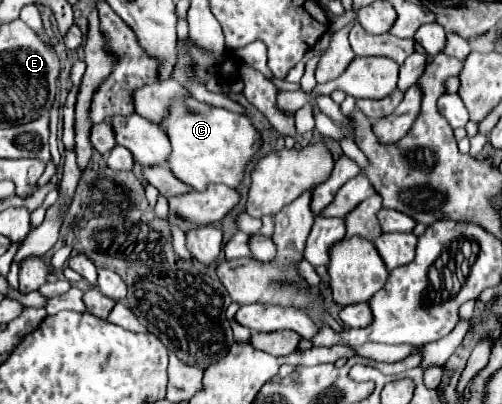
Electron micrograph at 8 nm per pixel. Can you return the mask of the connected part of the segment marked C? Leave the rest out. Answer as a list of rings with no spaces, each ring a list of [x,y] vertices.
[[[194,97],[186,103],[174,103],[162,129],[168,133],[172,143],[168,167],[194,191],[204,191],[210,183],[228,187],[242,185],[248,163],[252,163],[262,149],[262,137],[246,115],[204,105]]]

